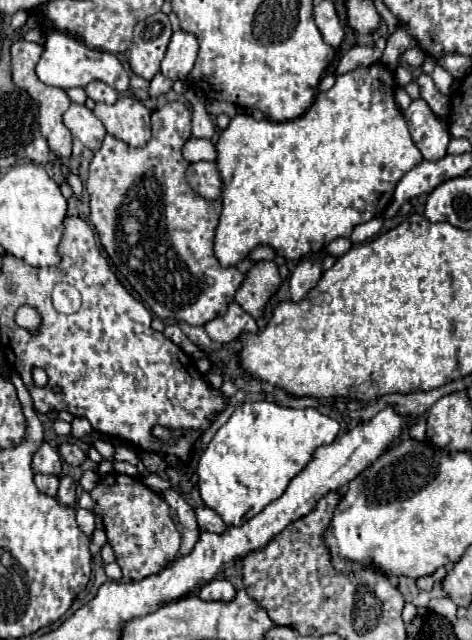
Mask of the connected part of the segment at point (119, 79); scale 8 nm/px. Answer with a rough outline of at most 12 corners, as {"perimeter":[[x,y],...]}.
{"perimeter":[[60,30],[36,64],[44,84],[68,90],[102,80],[118,92],[130,78],[114,54]]}

